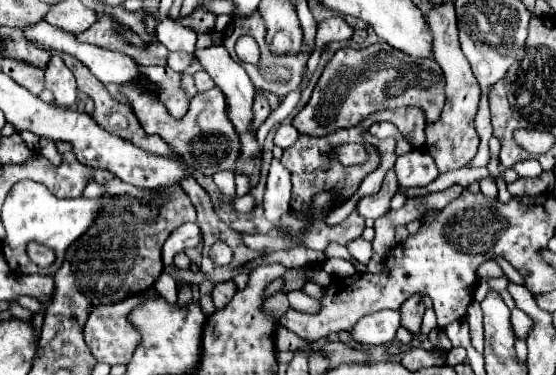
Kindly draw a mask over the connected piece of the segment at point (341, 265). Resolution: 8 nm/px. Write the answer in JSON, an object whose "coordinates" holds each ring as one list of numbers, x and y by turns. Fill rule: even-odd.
{"coordinates":[[328,259,324,263,323,270,332,277,350,277,356,273,354,265,346,259]]}

